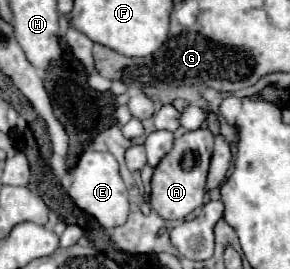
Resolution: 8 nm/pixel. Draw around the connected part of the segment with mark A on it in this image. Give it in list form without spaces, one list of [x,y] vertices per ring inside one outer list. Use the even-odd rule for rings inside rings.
[[[197,128],[193,132],[185,132],[175,140],[173,150],[159,162],[151,178],[151,208],[163,220],[183,220],[195,208],[203,206],[205,196],[205,180],[209,162],[213,156],[215,136],[209,128]]]

